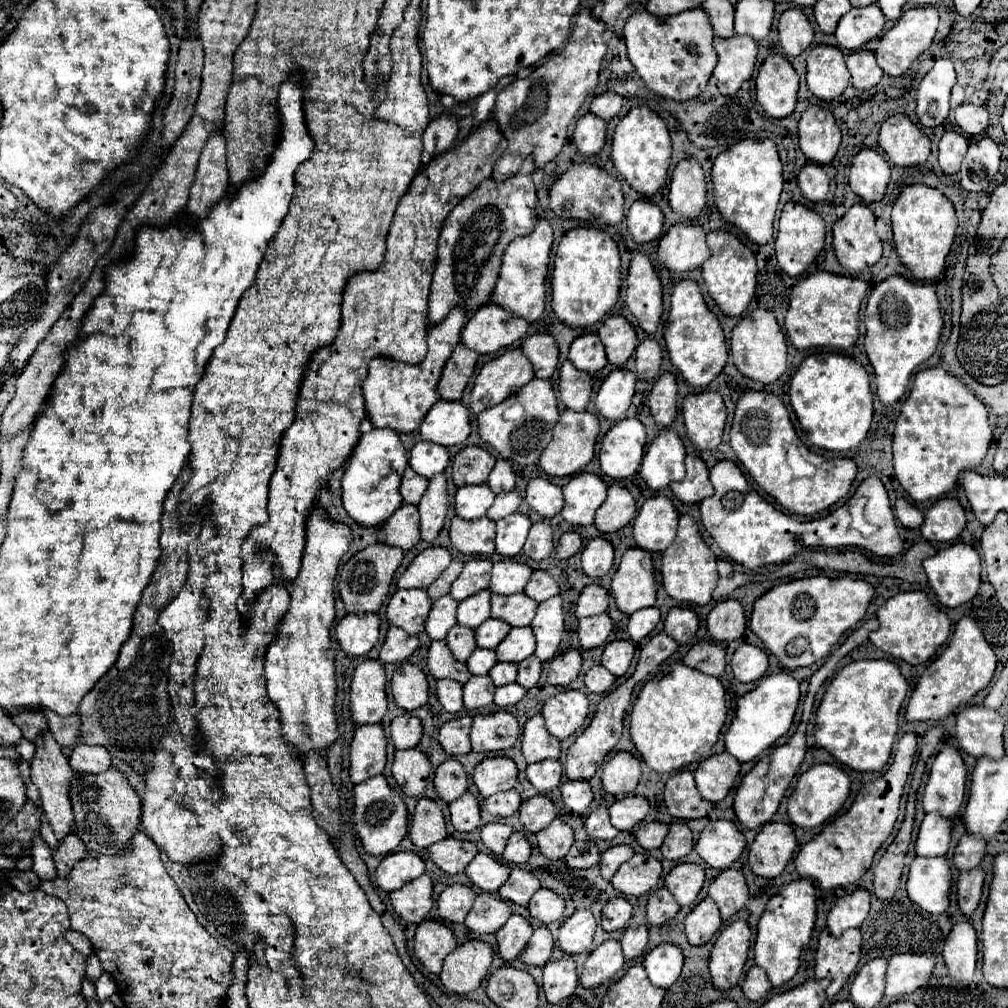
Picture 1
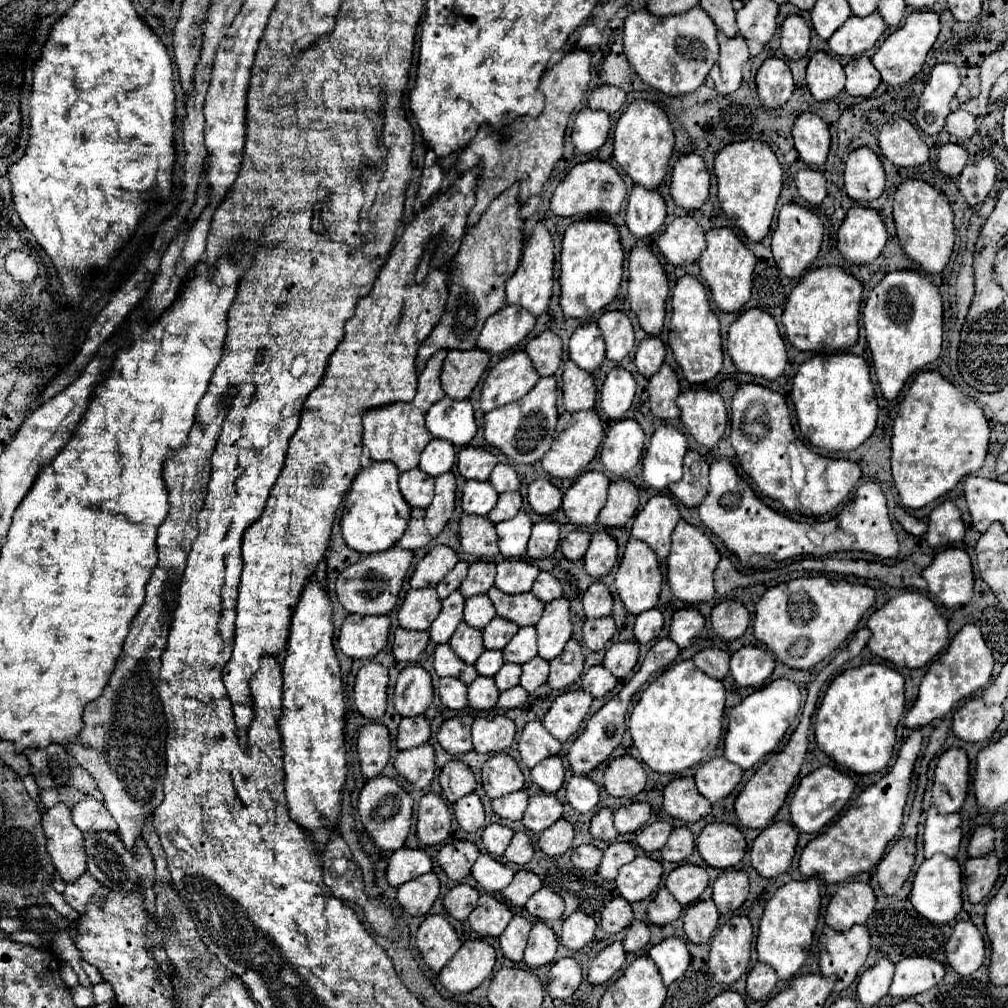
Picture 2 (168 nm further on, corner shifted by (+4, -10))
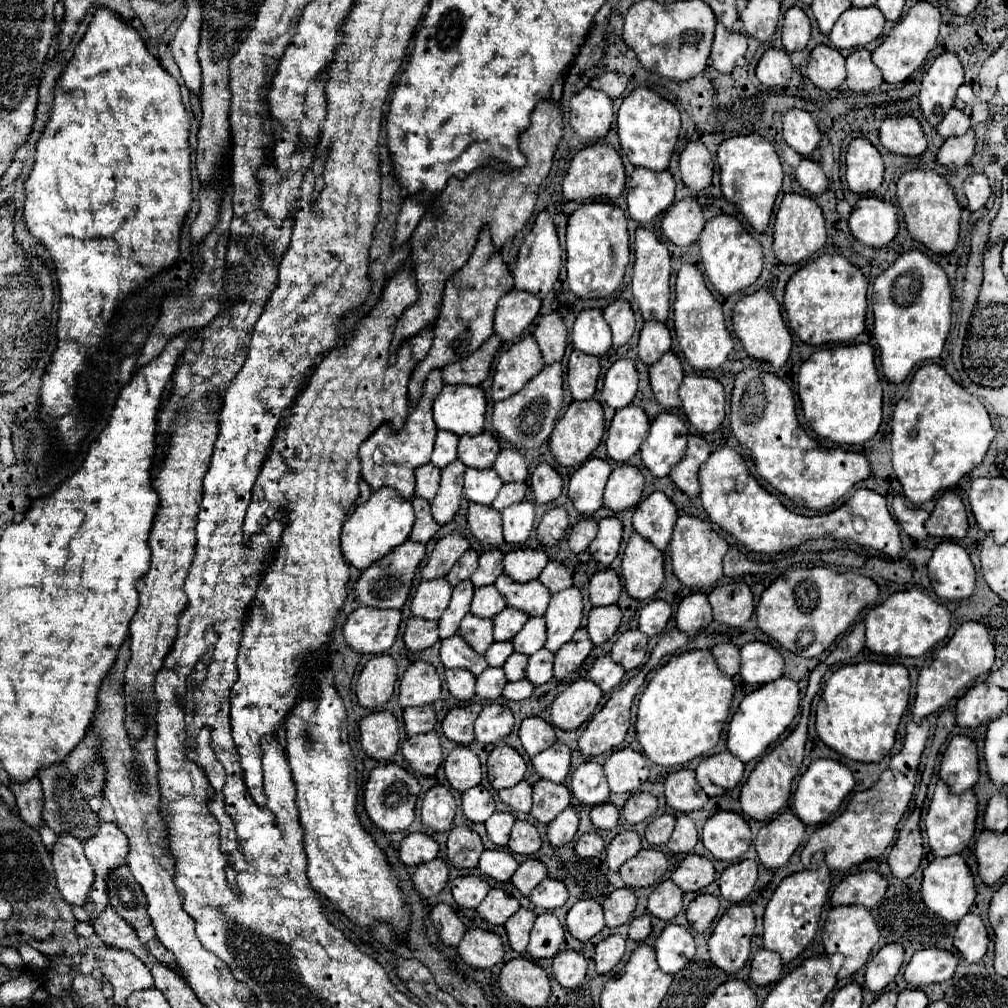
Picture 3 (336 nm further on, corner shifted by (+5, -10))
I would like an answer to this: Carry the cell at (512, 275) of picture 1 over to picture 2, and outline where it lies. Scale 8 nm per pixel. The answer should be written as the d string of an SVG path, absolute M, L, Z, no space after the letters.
M537 223L531 237L525 241L523 257L519 261L517 271L507 279L505 283L505 295L507 295L507 305L519 305L539 317L545 307L549 305L551 291L553 291L553 265L555 265L555 245L553 239L543 223Z

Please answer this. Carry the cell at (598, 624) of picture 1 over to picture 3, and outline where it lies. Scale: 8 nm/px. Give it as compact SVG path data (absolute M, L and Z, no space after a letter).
M618 605L594 607L588 615L588 625L586 625L592 643L594 645L606 643L620 627L620 621L622 621L622 611L618 609Z

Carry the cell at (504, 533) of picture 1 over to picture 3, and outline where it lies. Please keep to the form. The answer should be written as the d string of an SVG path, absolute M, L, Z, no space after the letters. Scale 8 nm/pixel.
M524 499L520 503L508 505L502 511L502 519L504 519L504 539L506 539L506 543L524 545L532 527L534 527L534 519L536 519L534 503Z

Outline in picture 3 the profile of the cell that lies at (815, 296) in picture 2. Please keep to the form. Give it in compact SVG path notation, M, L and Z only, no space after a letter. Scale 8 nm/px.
M822 255L798 269L786 285L784 309L792 331L808 345L850 343L864 331L868 281L842 255Z

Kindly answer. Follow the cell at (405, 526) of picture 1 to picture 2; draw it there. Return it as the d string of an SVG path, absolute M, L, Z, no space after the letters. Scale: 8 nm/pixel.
M411 509L411 517L409 517L409 523L407 523L407 529L405 529L403 537L395 543L397 547L409 549L409 551L417 551L417 549L425 547L431 541L429 533L425 533L423 517L425 517L423 509Z

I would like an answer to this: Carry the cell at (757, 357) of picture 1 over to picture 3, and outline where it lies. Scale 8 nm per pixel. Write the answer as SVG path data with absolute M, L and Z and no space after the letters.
M754 291L752 295L746 295L738 299L734 313L732 313L732 323L734 323L734 333L742 341L742 347L754 357L754 361L770 367L770 369L780 369L792 349L792 335L782 319L782 311L778 301L770 291Z

